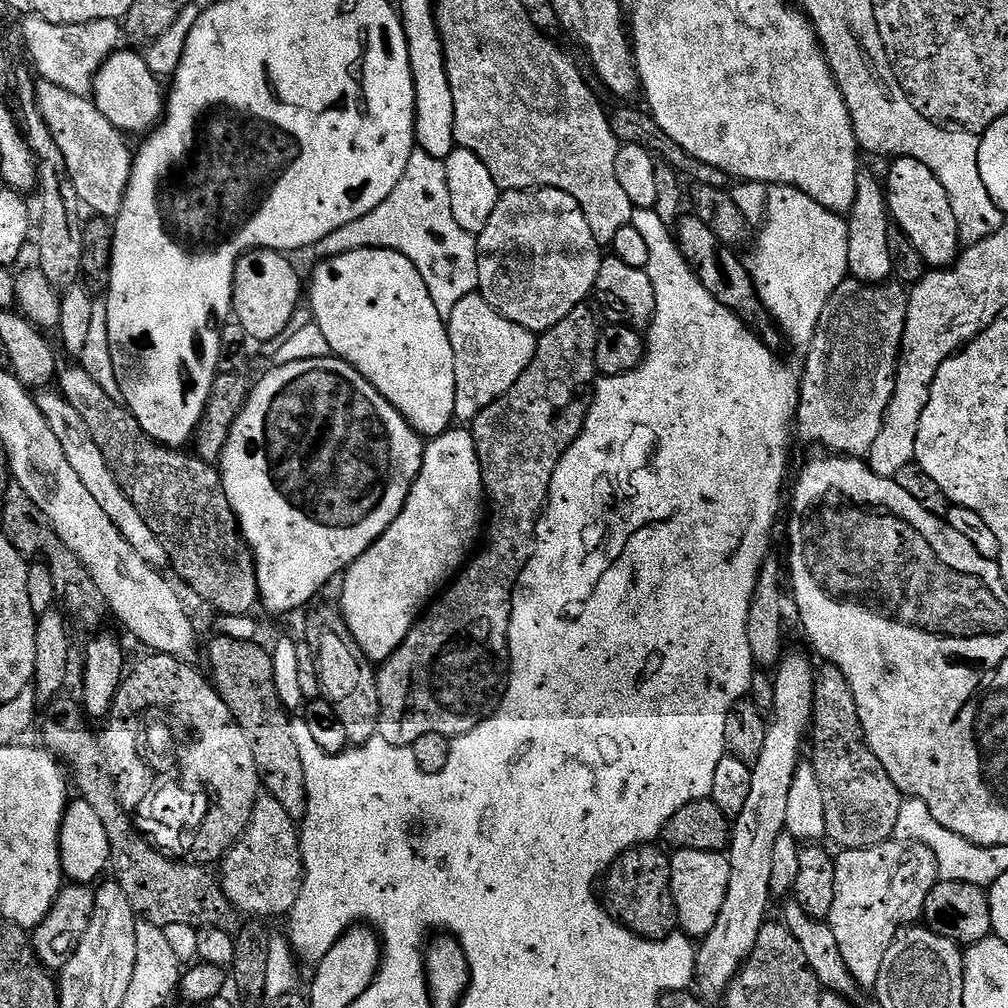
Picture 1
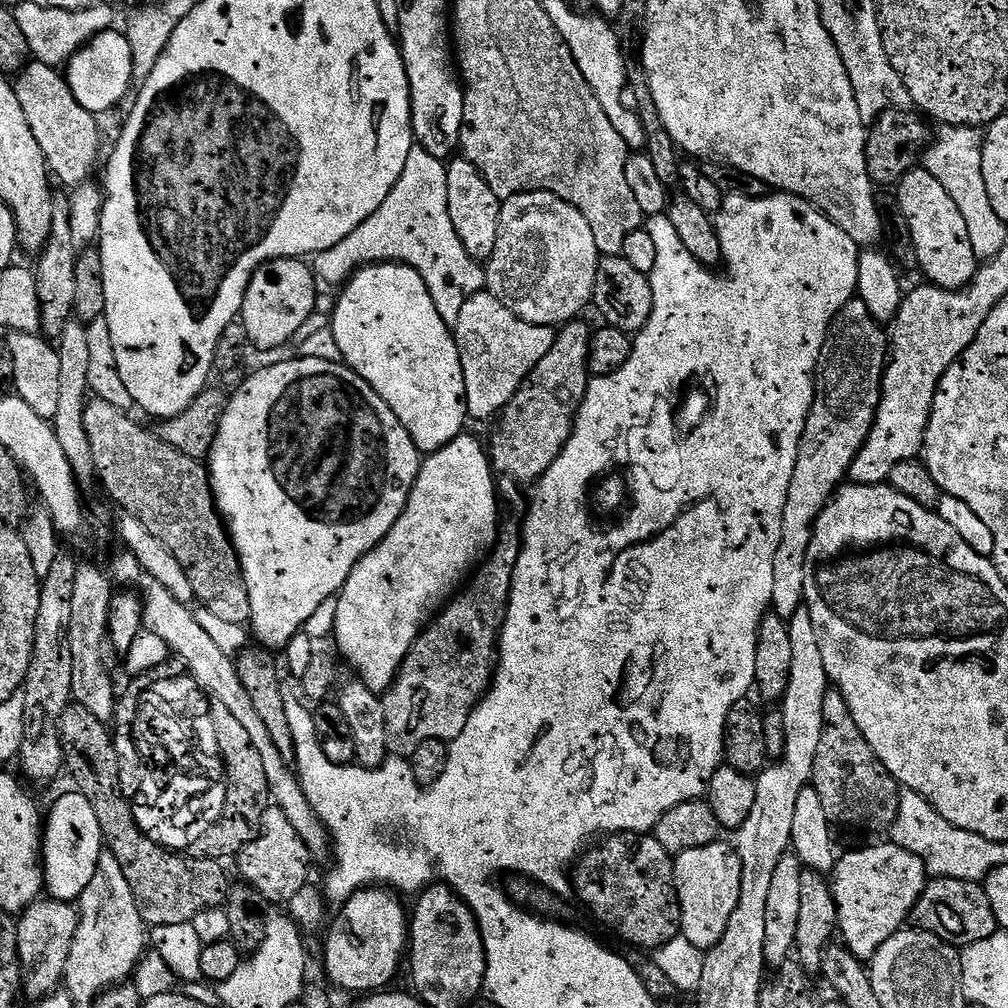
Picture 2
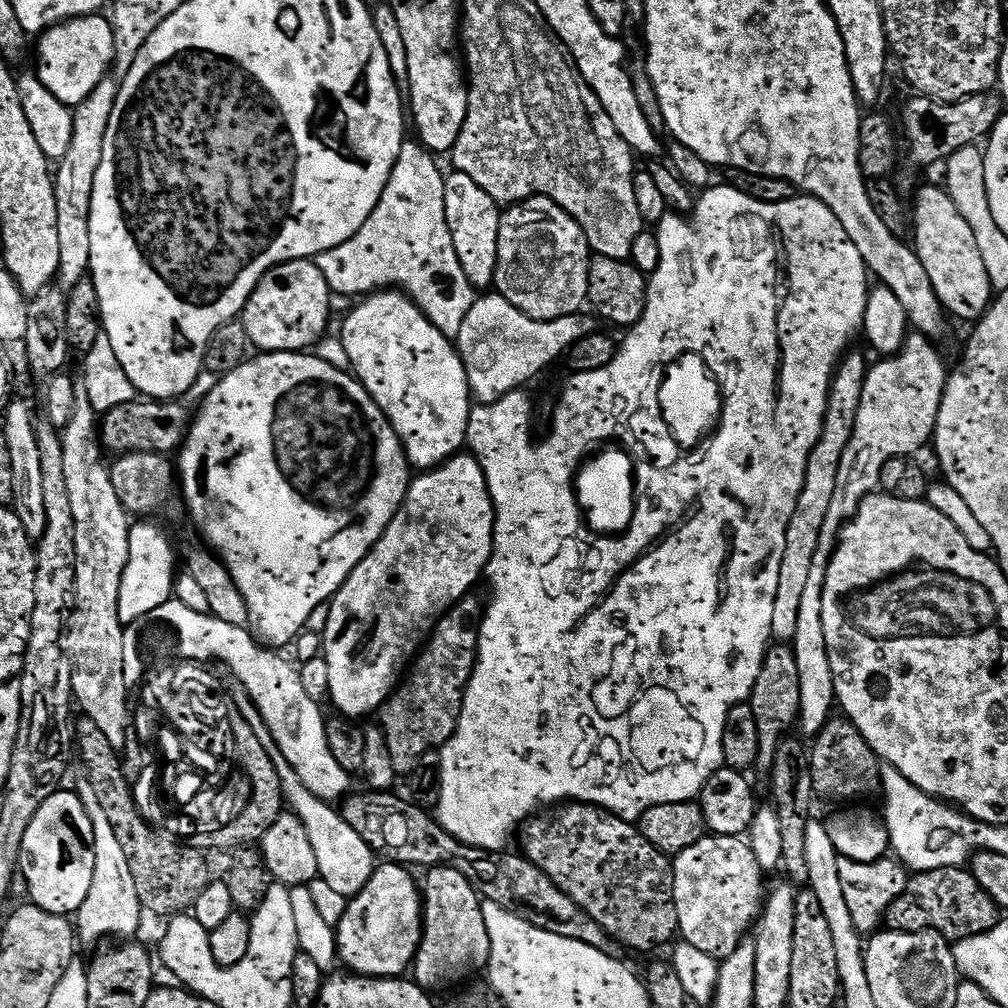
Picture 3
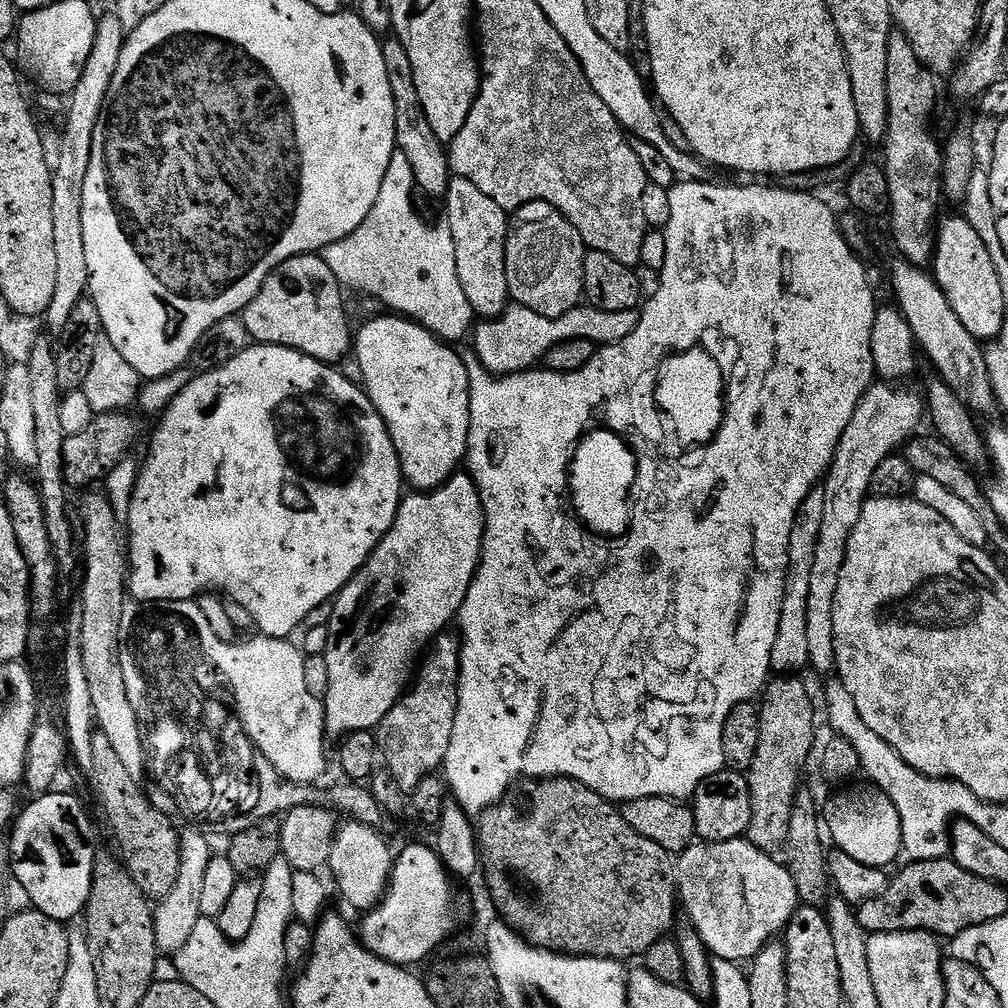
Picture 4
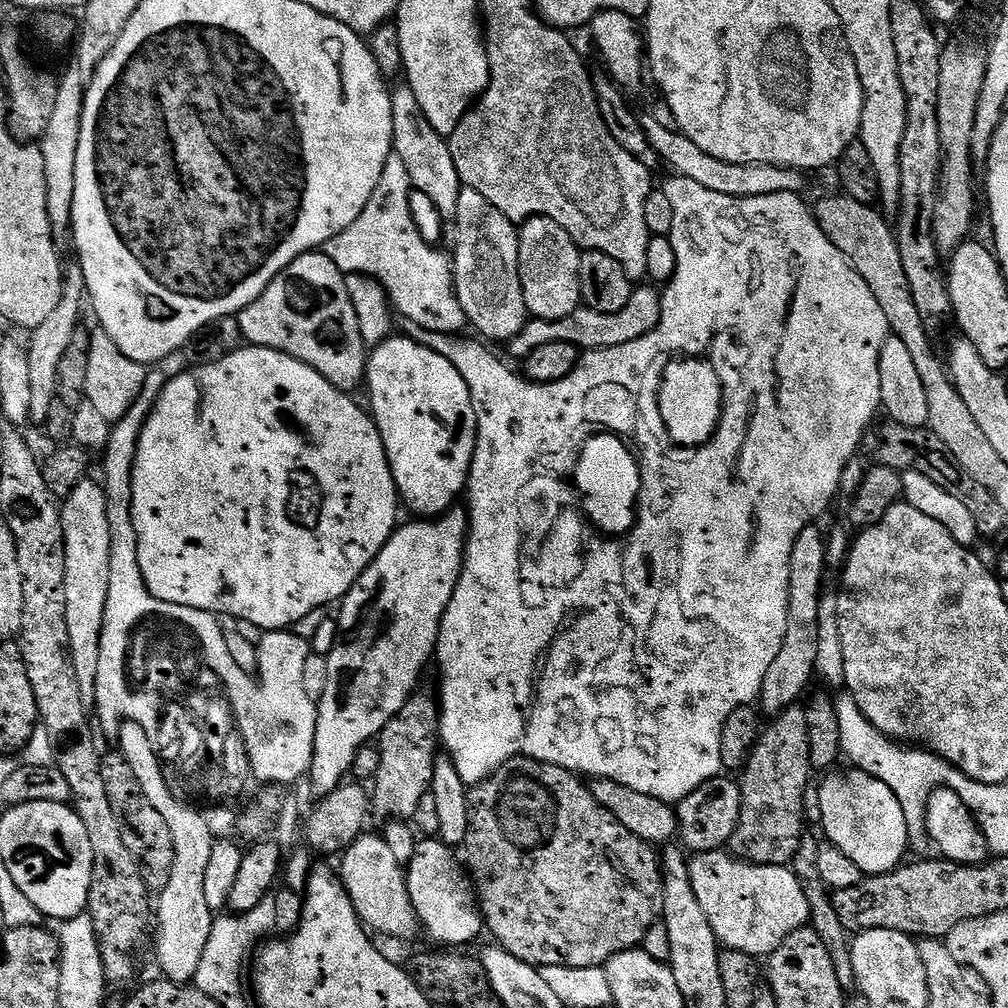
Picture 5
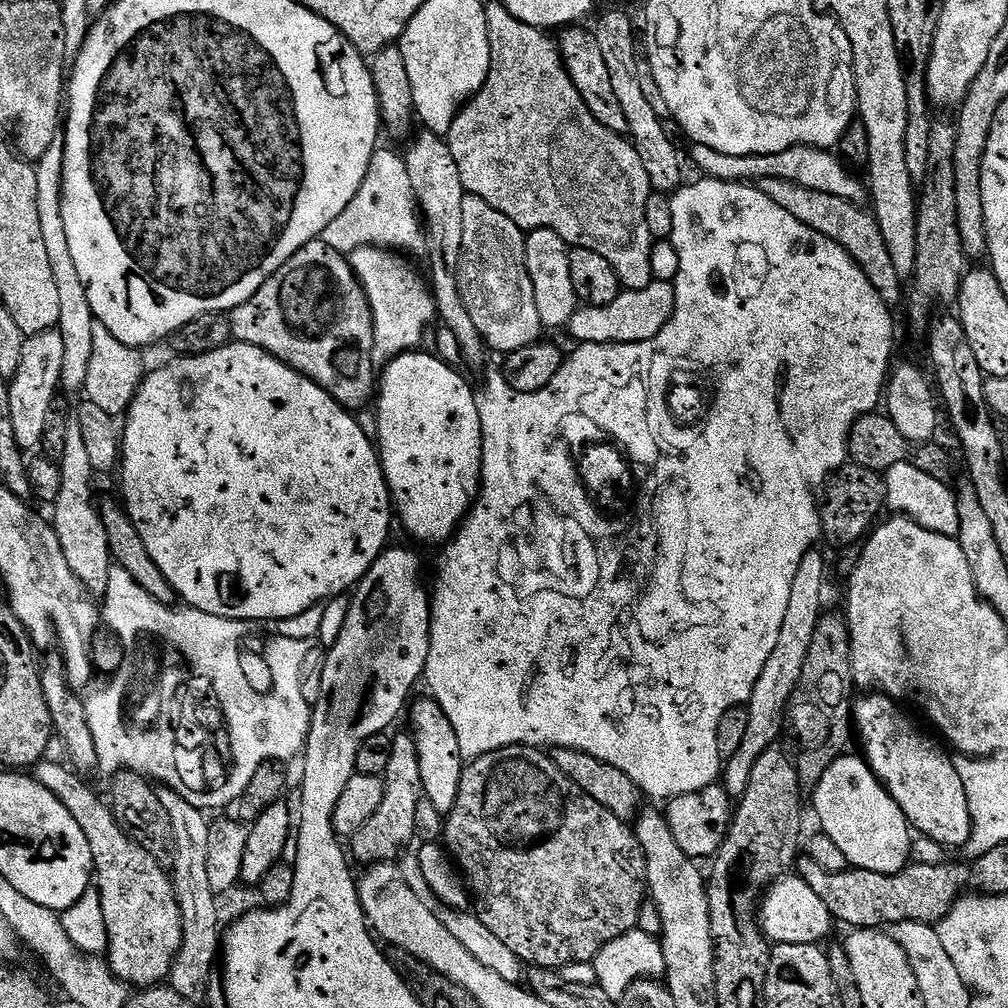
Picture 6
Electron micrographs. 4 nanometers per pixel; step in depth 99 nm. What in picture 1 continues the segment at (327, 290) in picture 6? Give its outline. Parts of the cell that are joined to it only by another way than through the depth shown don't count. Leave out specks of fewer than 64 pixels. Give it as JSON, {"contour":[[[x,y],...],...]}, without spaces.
{"contour":[[[255,248],[253,252],[247,252],[236,264],[234,270],[234,286],[232,287],[232,310],[235,323],[250,334],[258,342],[283,337],[288,331],[290,320],[294,312],[302,304],[302,284],[300,288],[300,276],[296,268],[291,264],[289,257],[282,252],[275,252],[269,248]]]}

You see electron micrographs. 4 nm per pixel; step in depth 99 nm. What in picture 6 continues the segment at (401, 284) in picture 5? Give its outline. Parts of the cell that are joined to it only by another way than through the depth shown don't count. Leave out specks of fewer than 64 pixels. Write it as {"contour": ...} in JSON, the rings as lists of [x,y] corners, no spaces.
{"contour":[[[377,147],[370,158],[366,178],[362,178],[362,186],[358,186],[358,194],[354,194],[354,198],[350,198],[350,206],[346,206],[346,210],[326,226],[322,239],[334,250],[345,254],[356,254],[362,248],[371,247],[399,250],[401,253],[425,251],[426,236],[422,231],[416,196],[410,186],[406,162],[399,151]]]}

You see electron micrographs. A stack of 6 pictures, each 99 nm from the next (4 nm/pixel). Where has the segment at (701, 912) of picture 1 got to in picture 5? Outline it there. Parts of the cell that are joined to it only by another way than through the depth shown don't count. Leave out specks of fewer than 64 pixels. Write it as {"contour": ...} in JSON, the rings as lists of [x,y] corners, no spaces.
{"contour":[[[717,850],[695,853],[688,869],[694,894],[706,918],[710,918],[717,941],[725,949],[767,958],[794,930],[809,923],[810,906],[791,867],[749,864],[727,851]]]}

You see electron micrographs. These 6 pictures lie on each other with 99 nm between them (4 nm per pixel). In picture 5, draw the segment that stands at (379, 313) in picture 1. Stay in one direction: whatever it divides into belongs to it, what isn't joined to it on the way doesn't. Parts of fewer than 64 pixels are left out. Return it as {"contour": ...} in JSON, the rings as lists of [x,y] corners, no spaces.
{"contour":[[[389,335],[371,349],[366,373],[366,389],[372,399],[372,419],[382,434],[386,458],[396,483],[397,497],[416,518],[443,516],[461,499],[468,487],[468,475],[476,449],[474,402],[462,374],[442,354],[420,344],[411,335]]]}

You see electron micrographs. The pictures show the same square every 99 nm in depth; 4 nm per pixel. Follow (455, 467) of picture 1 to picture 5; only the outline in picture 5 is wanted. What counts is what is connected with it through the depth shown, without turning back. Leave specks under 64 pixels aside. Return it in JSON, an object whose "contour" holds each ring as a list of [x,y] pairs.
{"contour":[[[453,506],[449,508],[443,516],[437,516],[435,518],[416,518],[413,519],[411,522],[413,524],[401,523],[399,527],[397,527],[395,531],[393,531],[392,537],[386,542],[386,546],[382,546],[382,550],[376,555],[376,557],[374,558],[374,562],[370,562],[370,566],[367,568],[367,570],[365,570],[365,572],[360,575],[360,577],[358,578],[358,582],[354,582],[354,586],[351,588],[350,591],[347,592],[347,594],[344,595],[344,599],[339,605],[339,608],[341,608],[340,614],[338,614],[339,631],[336,634],[336,644],[333,646],[327,656],[330,675],[328,675],[326,678],[326,694],[322,694],[322,698],[319,700],[316,706],[316,729],[314,730],[314,754],[312,755],[312,770],[310,773],[310,781],[312,780],[313,786],[317,788],[317,793],[327,794],[333,792],[335,788],[338,788],[341,784],[345,783],[346,777],[352,771],[354,754],[362,745],[375,741],[377,737],[379,737],[381,730],[383,730],[383,728],[385,728],[385,726],[390,722],[390,718],[394,718],[398,714],[398,710],[402,710],[402,706],[406,706],[406,702],[408,701],[408,699],[410,699],[410,697],[412,697],[412,695],[417,691],[416,683],[419,682],[420,675],[422,675],[424,672],[424,667],[427,666],[428,660],[430,664],[430,657],[433,655],[433,653],[435,653],[436,643],[438,642],[438,634],[440,633],[440,623],[442,622],[442,618],[446,614],[450,598],[454,594],[454,586],[458,586],[458,578],[460,577],[462,566],[464,565],[464,546],[468,538],[468,513],[463,507]]]}

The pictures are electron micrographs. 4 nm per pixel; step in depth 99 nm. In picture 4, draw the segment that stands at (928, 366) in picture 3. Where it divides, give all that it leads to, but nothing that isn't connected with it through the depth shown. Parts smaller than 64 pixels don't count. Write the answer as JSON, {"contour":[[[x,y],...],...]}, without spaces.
{"contour":[[[888,382],[873,383],[866,390],[850,426],[838,442],[838,450],[828,467],[828,475],[822,481],[826,510],[822,513],[822,530],[818,530],[818,546],[814,546],[814,566],[810,566],[810,590],[806,602],[806,646],[808,664],[820,672],[831,673],[836,667],[834,654],[834,594],[838,578],[846,562],[846,550],[850,546],[850,534],[862,518],[864,501],[872,491],[874,470],[882,466],[887,456],[903,449],[917,435],[920,419],[925,419],[926,404],[919,391],[911,392],[908,386],[893,386]]]}

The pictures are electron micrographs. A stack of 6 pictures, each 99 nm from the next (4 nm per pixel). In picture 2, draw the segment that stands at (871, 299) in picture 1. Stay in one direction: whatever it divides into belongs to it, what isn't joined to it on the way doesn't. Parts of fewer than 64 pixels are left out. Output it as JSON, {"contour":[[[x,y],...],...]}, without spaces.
{"contour":[[[854,298],[846,302],[832,320],[826,342],[818,354],[816,393],[798,446],[798,462],[794,462],[794,476],[790,478],[782,514],[782,538],[774,558],[774,594],[770,608],[784,620],[791,620],[804,604],[806,554],[812,526],[825,501],[845,483],[848,467],[872,426],[872,418],[880,404],[888,338],[885,325],[866,310],[866,302]]]}

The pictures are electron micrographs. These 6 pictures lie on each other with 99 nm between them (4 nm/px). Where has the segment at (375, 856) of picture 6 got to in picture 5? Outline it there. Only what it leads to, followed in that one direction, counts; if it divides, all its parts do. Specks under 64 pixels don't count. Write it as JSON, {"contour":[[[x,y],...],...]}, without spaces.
{"contour":[[[413,694],[378,737],[380,765],[374,777],[374,812],[383,818],[411,821],[418,802],[429,792],[440,736],[440,706],[435,695]]]}

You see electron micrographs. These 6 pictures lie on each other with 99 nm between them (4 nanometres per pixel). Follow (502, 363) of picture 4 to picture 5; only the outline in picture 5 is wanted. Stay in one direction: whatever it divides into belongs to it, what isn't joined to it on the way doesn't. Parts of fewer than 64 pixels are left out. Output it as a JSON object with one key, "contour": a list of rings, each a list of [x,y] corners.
{"contour":[[[633,287],[630,302],[622,306],[614,314],[602,314],[598,310],[587,306],[581,306],[561,320],[537,320],[529,319],[524,329],[510,342],[510,348],[517,358],[523,358],[530,354],[538,346],[544,346],[546,342],[570,342],[576,344],[582,350],[593,348],[609,348],[610,346],[622,346],[626,342],[634,342],[634,338],[642,338],[650,334],[660,324],[660,298],[661,293],[652,288]]]}

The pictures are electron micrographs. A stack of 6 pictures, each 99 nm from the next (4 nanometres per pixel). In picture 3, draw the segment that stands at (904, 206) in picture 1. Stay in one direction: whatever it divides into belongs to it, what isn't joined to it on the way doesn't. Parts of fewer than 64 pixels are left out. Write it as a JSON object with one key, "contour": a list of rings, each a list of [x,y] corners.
{"contour":[[[943,187],[940,188],[924,188],[920,193],[917,191],[916,196],[916,208],[914,204],[914,211],[910,216],[910,224],[914,229],[914,236],[916,232],[916,241],[914,241],[914,247],[918,258],[922,262],[922,266],[926,266],[926,274],[930,277],[930,282],[934,286],[934,294],[940,300],[940,305],[944,307],[945,313],[957,316],[960,320],[969,320],[969,322],[975,322],[980,319],[981,316],[987,312],[989,306],[991,306],[994,299],[994,289],[992,283],[990,282],[990,274],[986,274],[986,265],[982,262],[982,254],[978,251],[978,241],[974,239],[973,232],[970,231],[969,224],[966,223],[966,218],[962,218],[962,214],[958,210],[958,206],[954,206],[954,202],[950,198],[950,194]]]}

